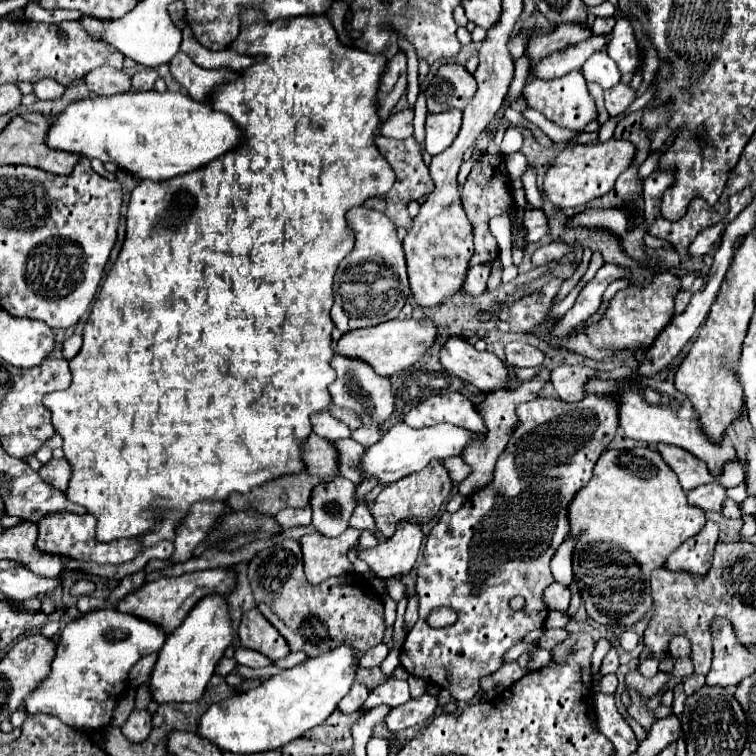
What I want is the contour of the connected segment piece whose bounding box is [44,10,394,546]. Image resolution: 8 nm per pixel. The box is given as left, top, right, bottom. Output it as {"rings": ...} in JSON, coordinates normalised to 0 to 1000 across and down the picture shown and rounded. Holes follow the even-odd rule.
{"rings":[[[323,16],[320,19],[320,42],[315,45],[315,50],[304,58],[307,66],[312,66],[315,71],[328,71],[328,74],[352,74],[352,79],[347,82],[339,82],[336,87],[320,93],[320,101],[312,103],[310,108],[304,111],[296,111],[294,116],[286,119],[286,124],[280,127],[280,143],[283,146],[291,146],[291,148],[299,148],[315,167],[317,172],[323,175],[323,183],[325,188],[320,190],[317,198],[312,201],[302,201],[286,212],[280,212],[272,222],[265,222],[265,225],[257,225],[257,228],[249,228],[249,230],[241,230],[235,235],[228,235],[222,241],[201,241],[201,238],[188,238],[177,251],[175,251],[175,262],[172,262],[172,270],[169,270],[169,288],[167,288],[167,317],[164,317],[164,325],[151,347],[151,352],[146,354],[138,376],[135,376],[135,384],[122,405],[122,413],[116,418],[116,426],[111,431],[111,455],[106,460],[106,466],[93,476],[93,492],[95,492],[95,508],[90,516],[85,519],[69,519],[69,521],[61,521],[58,524],[58,537],[69,545],[69,561],[74,566],[74,571],[85,579],[85,603],[87,608],[93,611],[95,616],[95,632],[93,632],[93,640],[90,640],[90,648],[87,648],[87,659],[103,669],[111,669],[116,675],[116,680],[122,680],[130,693],[127,693],[127,714],[132,717],[146,717],[146,714],[156,714],[156,712],[180,712],[185,720],[209,720],[214,714],[222,714],[222,717],[230,717],[233,712],[233,696],[238,693],[238,688],[243,685],[243,680],[249,680],[251,669],[265,664],[265,661],[294,661],[299,664],[304,653],[328,653],[333,646],[339,643],[347,643],[349,638],[357,638],[357,635],[365,635],[370,632],[373,627],[397,627],[399,622],[405,622],[402,616],[402,608],[399,608],[399,590],[402,585],[407,582],[407,574],[413,574],[413,558],[410,558],[410,550],[413,548],[423,548],[423,545],[431,545],[439,534],[437,529],[437,521],[434,521],[434,511],[442,505],[442,489],[437,487],[437,474],[442,471],[442,460],[439,460],[439,447],[437,447],[437,439],[442,434],[442,426],[437,421],[437,407],[439,407],[439,370],[442,370],[442,362],[444,362],[444,354],[447,349],[455,344],[455,339],[460,339],[466,333],[466,325],[468,325],[468,312],[463,310],[460,299],[458,299],[458,280],[468,272],[476,272],[481,270],[484,262],[492,262],[497,257],[508,257],[519,249],[521,243],[521,228],[516,222],[516,217],[508,212],[508,206],[500,201],[500,196],[495,193],[495,180],[500,177],[500,153],[497,153],[497,122],[500,122],[500,114],[503,114],[503,103],[511,93],[511,77],[505,77],[505,71],[489,71],[489,69],[481,69],[481,66],[471,66],[471,63],[460,63],[455,58],[450,58],[447,53],[447,45],[444,40],[439,37],[437,26],[431,21],[392,21],[392,24],[376,24],[376,26],[365,26],[365,29],[349,29],[349,19],[344,16]],[[214,675],[214,680],[209,683],[206,677]]]}

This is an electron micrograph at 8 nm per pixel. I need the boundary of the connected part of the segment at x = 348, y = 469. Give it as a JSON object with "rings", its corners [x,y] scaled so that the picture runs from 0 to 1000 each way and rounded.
{"rings":[[[466,579],[458,582],[444,582],[442,585],[447,603],[450,603],[450,624],[455,632],[460,632],[463,638],[468,638],[471,643],[476,643],[481,638],[481,632],[476,632],[476,606],[481,603],[481,590],[476,590],[474,585],[468,585]]]}

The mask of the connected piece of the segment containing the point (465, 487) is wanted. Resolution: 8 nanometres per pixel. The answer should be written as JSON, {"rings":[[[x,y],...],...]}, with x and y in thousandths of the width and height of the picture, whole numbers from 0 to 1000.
{"rings":[[[717,489],[709,500],[693,505],[685,516],[656,516],[651,521],[646,521],[635,534],[632,534],[632,548],[635,553],[640,553],[640,561],[643,561],[643,582],[640,585],[624,585],[624,590],[619,590],[611,601],[611,606],[624,616],[624,627],[608,638],[606,643],[606,651],[611,656],[622,656],[627,653],[630,648],[638,648],[646,638],[651,638],[651,622],[653,622],[653,614],[656,614],[656,606],[667,598],[675,577],[677,577],[677,563],[683,558],[683,537],[690,534],[690,532],[698,532],[698,529],[706,529],[714,516],[728,505],[728,492],[725,489]]]}

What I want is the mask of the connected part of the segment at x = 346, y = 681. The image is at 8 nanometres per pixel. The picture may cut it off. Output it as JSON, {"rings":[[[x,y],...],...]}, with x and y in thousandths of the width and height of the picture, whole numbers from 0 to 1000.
{"rings":[[[455,849],[434,865],[407,870],[384,886],[357,894],[341,910],[328,913],[315,923],[280,931],[265,952],[262,971],[286,984],[291,992],[304,992],[310,997],[336,997],[373,989],[426,958],[447,937],[447,929],[468,905],[471,889],[471,860]]]}

